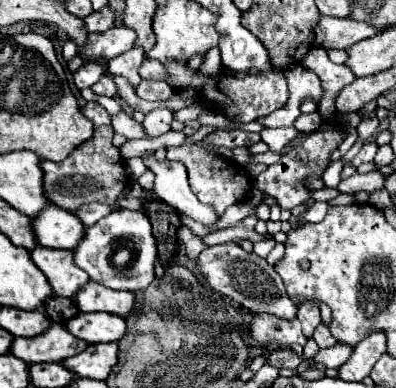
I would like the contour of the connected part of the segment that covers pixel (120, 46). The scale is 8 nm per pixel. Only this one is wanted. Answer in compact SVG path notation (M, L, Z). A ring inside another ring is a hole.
M124 23L114 25L114 27L110 27L110 31L90 33L86 49L82 49L82 55L90 57L90 59L98 59L98 57L112 59L112 57L132 49L134 41L136 41L136 33L130 27L124 27Z

